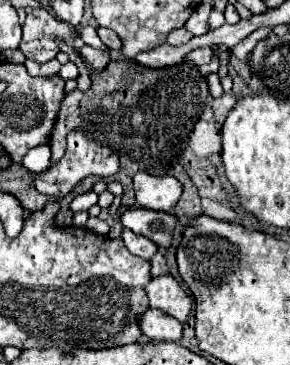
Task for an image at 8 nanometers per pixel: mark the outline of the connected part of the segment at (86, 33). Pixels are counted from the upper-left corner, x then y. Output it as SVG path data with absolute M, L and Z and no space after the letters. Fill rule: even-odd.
M83 26L81 32L79 32L79 36L81 36L81 40L83 40L85 44L89 44L89 46L93 46L93 48L97 48L97 50L103 50L101 38L97 36L97 28L93 28L93 26Z

